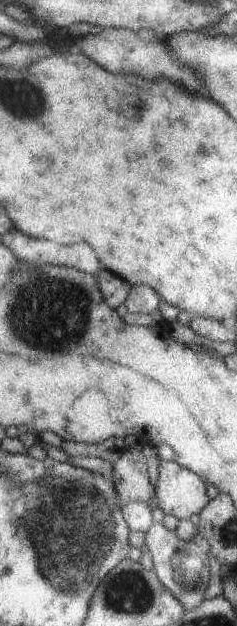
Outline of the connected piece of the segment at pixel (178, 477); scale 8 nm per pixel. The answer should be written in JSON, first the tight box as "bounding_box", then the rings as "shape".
{"bounding_box":[156,459,209,520],"shape":[[[176,459],[161,460],[156,495],[165,513],[179,520],[200,514],[208,505],[209,483],[198,473],[183,467]]]}

